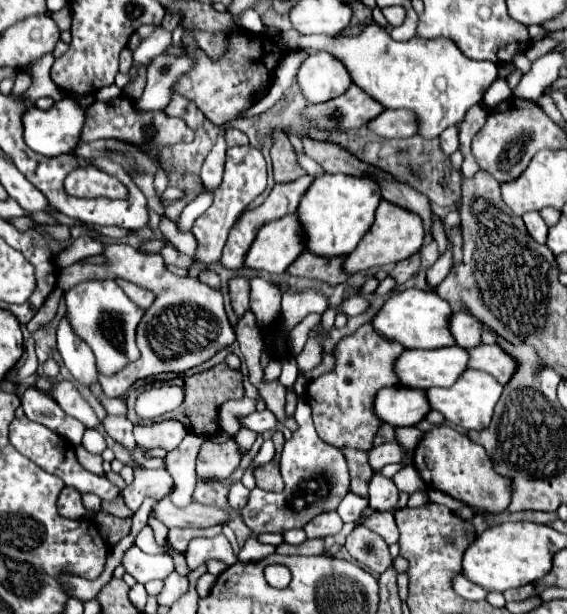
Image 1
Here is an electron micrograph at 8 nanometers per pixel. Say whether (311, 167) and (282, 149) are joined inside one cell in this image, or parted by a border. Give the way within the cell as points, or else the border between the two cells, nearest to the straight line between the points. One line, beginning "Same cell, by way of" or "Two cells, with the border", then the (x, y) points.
Two cells, with the border (296, 153), (297, 163), (299, 164), (299, 167), (301, 167), (301, 169), (305, 171), (306, 174)

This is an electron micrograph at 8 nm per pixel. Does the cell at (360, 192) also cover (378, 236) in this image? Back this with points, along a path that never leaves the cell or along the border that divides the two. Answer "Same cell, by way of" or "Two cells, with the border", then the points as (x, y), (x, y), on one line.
Two cells, with the border (348, 256), (357, 248), (359, 241), (371, 230), (375, 222), (377, 207), (382, 199)

